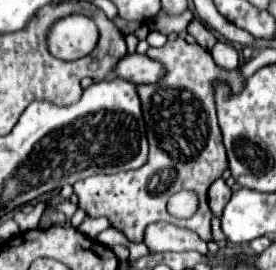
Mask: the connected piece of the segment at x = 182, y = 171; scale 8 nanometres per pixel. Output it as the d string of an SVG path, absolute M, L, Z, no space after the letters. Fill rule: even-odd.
M177 37L173 41L167 41L163 47L149 47L147 57L153 61L163 63L165 75L157 83L151 85L137 85L137 95L141 99L141 109L143 109L143 119L145 119L145 133L149 141L149 161L139 169L139 171L123 171L117 175L91 175L87 179L77 181L75 195L79 197L79 207L89 215L89 217L107 217L111 219L113 227L123 231L131 241L143 241L143 231L149 223L165 221L173 223L177 227L185 227L195 231L203 241L211 241L211 209L207 205L207 191L213 181L217 181L223 171L227 169L227 155L225 147L221 141L221 131L217 125L217 113L215 113L215 101L211 93L211 81L213 79L225 79L227 83L243 83L241 67L239 69L219 69L215 65L211 53L203 49L199 43L187 43L183 37ZM181 189L191 189L199 197L199 211L191 219L175 219L167 213L167 199L181 191Z

